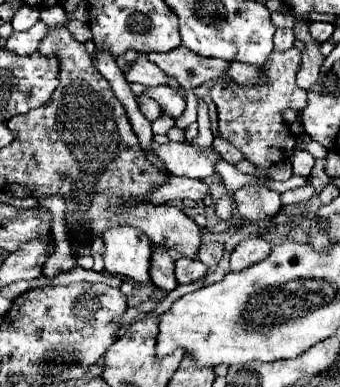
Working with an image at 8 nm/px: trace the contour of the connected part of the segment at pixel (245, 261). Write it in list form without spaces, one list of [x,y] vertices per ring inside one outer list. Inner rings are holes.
[[[250,237],[244,239],[230,255],[230,269],[232,271],[242,271],[250,265],[256,265],[264,261],[270,255],[270,243],[262,237]]]

